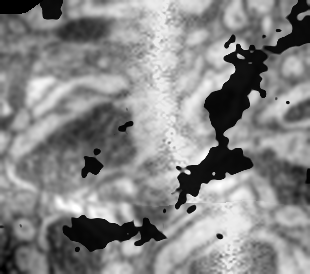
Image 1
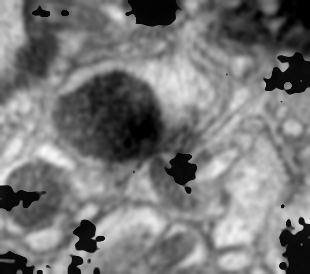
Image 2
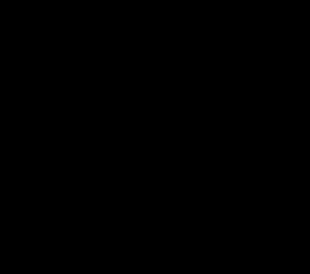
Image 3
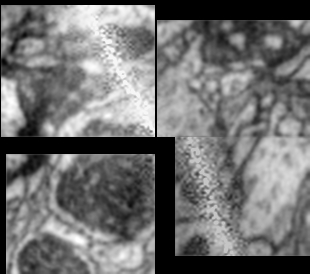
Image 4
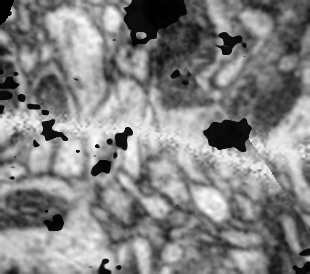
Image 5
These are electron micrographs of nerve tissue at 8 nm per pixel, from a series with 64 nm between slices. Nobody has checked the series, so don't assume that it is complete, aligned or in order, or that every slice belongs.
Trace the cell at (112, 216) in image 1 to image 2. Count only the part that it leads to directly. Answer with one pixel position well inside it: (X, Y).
(88, 184)

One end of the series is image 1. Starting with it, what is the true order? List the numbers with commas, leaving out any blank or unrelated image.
1, 5, 2, 4

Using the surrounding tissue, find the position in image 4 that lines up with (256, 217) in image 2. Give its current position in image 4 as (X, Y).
(278, 197)

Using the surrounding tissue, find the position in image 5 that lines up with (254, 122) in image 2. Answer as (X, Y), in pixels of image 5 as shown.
(179, 214)

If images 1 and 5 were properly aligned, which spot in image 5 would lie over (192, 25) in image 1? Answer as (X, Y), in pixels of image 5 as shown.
(261, 203)

